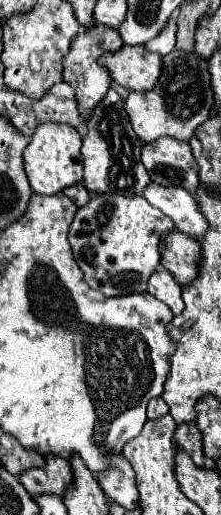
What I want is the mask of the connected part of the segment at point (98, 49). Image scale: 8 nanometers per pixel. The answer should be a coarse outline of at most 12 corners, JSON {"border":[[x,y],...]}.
{"border":[[92,25],[72,39],[63,80],[76,89],[78,109],[110,89],[106,51],[122,45],[116,29]]}

